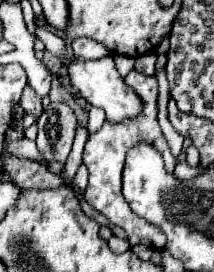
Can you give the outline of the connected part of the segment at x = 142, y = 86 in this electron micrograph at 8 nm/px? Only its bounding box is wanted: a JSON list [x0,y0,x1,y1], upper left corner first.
[82,70,174,250]

